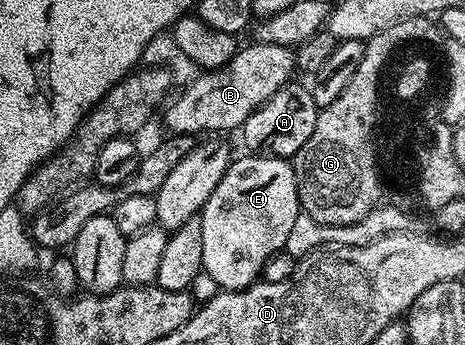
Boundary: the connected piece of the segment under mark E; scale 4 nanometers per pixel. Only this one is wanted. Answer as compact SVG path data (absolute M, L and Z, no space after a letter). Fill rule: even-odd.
M250 153L245 156L247 159L235 158L230 164L230 168L224 173L224 177L220 181L220 185L216 185L216 189L212 189L212 197L208 197L208 201L202 206L200 218L202 220L202 228L204 229L204 257L202 258L202 270L211 275L219 289L223 291L242 291L252 284L261 276L262 267L266 264L266 260L279 254L285 248L288 241L288 233L292 233L292 225L296 225L296 217L300 214L298 205L298 190L296 189L296 177L294 176L293 166L285 158L271 157L265 153Z

